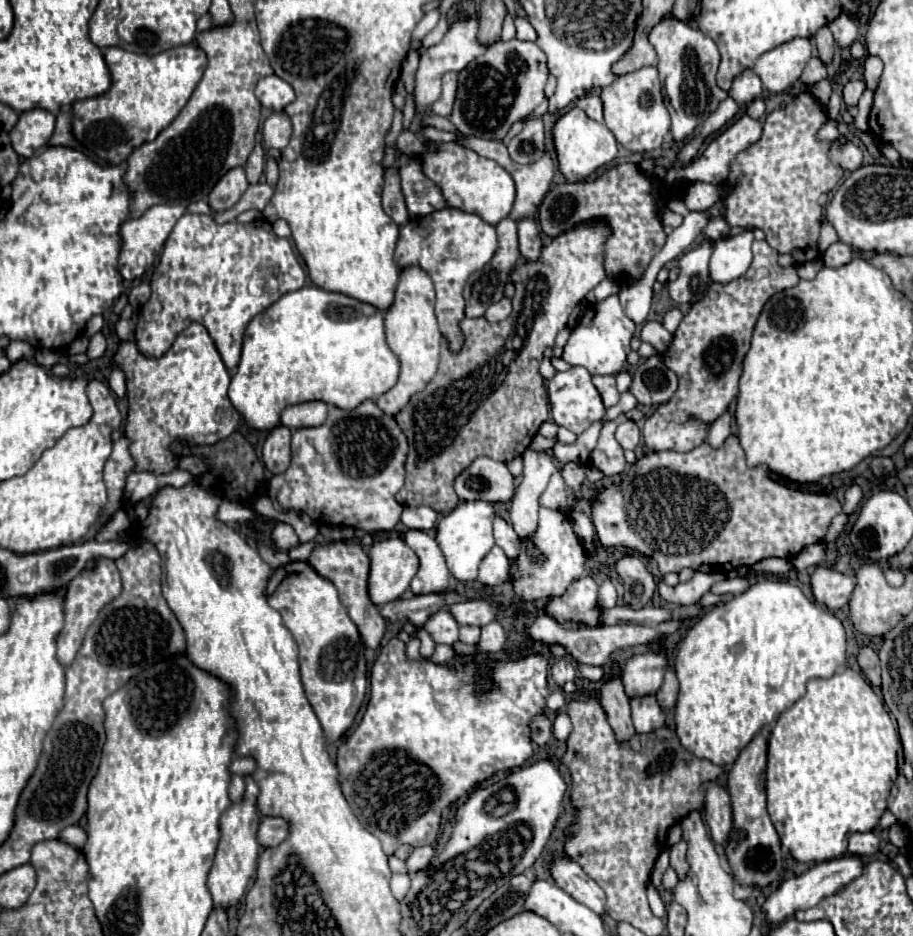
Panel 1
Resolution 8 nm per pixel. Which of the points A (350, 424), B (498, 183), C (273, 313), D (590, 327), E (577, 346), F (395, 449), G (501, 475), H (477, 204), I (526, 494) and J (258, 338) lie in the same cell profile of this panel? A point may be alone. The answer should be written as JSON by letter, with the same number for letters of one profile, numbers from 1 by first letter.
{"A":1,"B":2,"C":3,"D":4,"E":4,"F":1,"G":5,"H":2,"I":6,"J":3}

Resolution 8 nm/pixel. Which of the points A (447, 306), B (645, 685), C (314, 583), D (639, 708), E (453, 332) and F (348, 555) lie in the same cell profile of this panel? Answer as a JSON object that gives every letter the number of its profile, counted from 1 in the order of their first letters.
{"A":1,"B":2,"C":3,"D":4,"E":1,"F":5}

